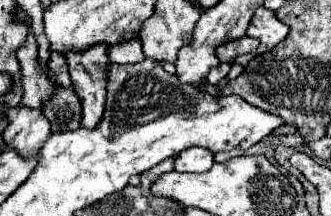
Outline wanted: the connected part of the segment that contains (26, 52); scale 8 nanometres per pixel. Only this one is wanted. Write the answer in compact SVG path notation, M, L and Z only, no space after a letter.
M32 30L28 32L26 42L18 48L18 62L22 68L22 84L24 84L24 98L20 104L28 108L42 108L42 102L50 98L50 90L54 90L54 86L48 80L46 70L40 66L38 42Z

